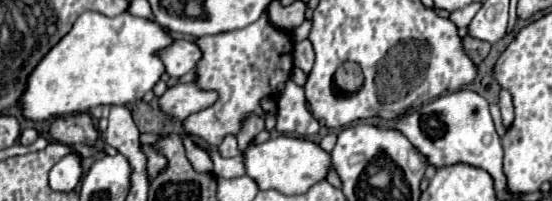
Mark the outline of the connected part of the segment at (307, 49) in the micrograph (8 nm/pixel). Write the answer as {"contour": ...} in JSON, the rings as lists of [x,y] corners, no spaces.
{"contour":[[[306,39],[294,45],[293,48],[294,66],[309,74],[315,62],[315,53],[311,42]]]}

